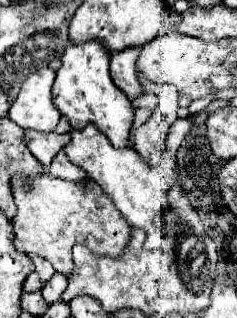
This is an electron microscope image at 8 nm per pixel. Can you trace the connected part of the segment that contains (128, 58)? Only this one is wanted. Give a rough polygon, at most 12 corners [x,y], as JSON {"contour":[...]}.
{"contour":[[141,48],[111,52],[111,78],[129,96],[141,94],[135,60]]}

